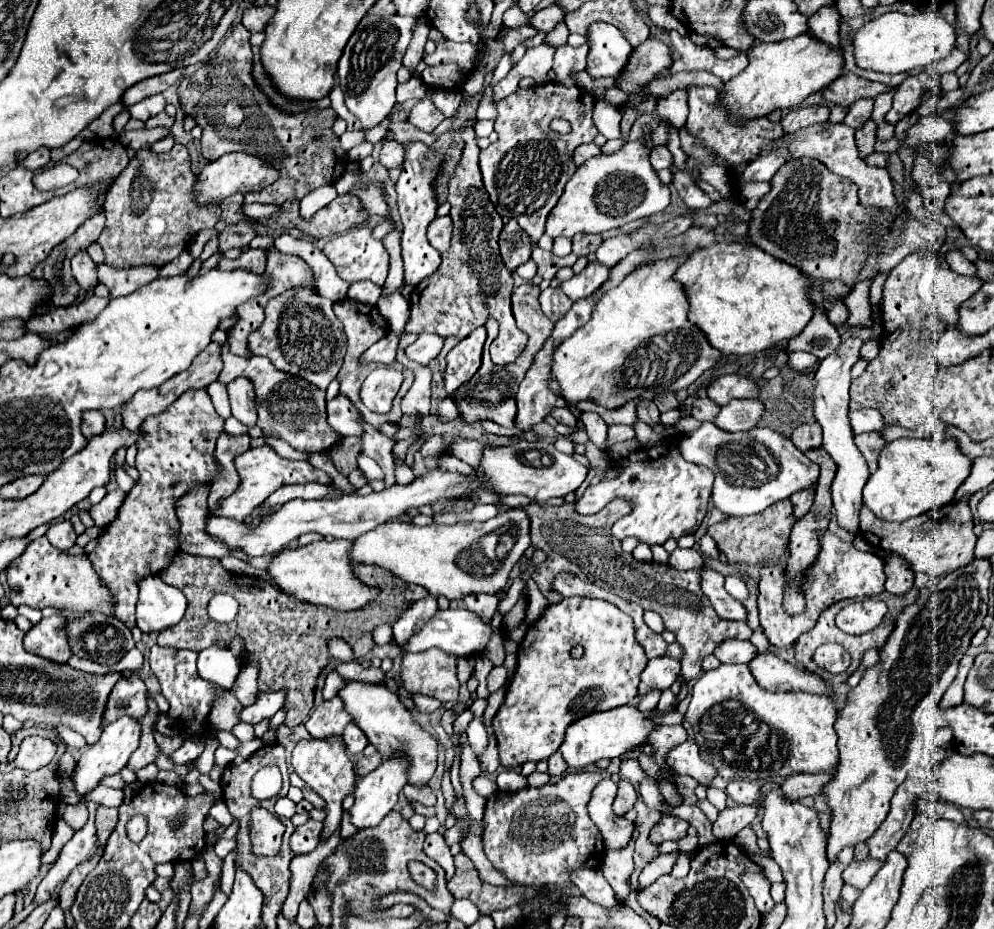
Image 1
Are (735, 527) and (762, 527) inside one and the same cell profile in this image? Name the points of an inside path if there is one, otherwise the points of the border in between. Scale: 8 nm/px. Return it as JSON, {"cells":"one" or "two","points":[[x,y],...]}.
{"cells":"one","points":[[759,523]]}

